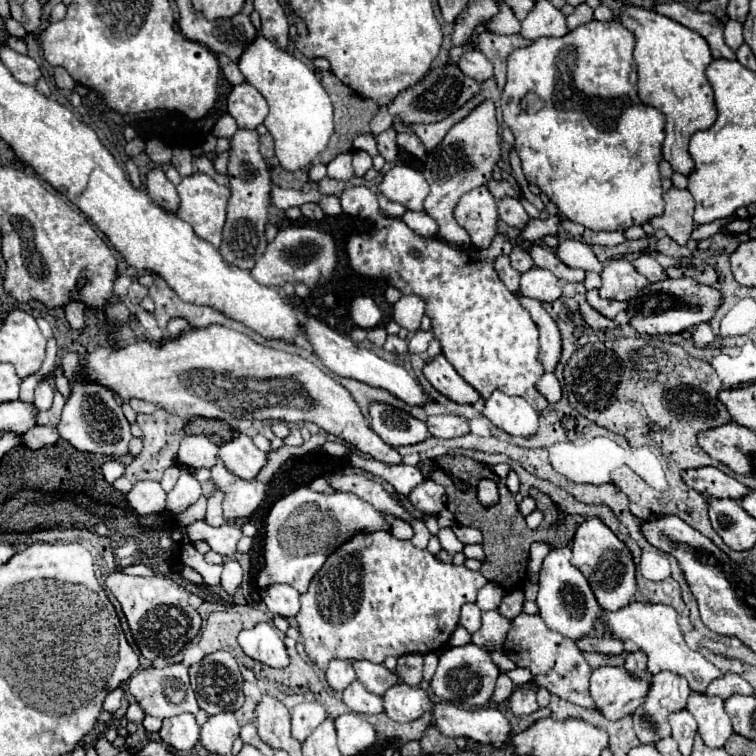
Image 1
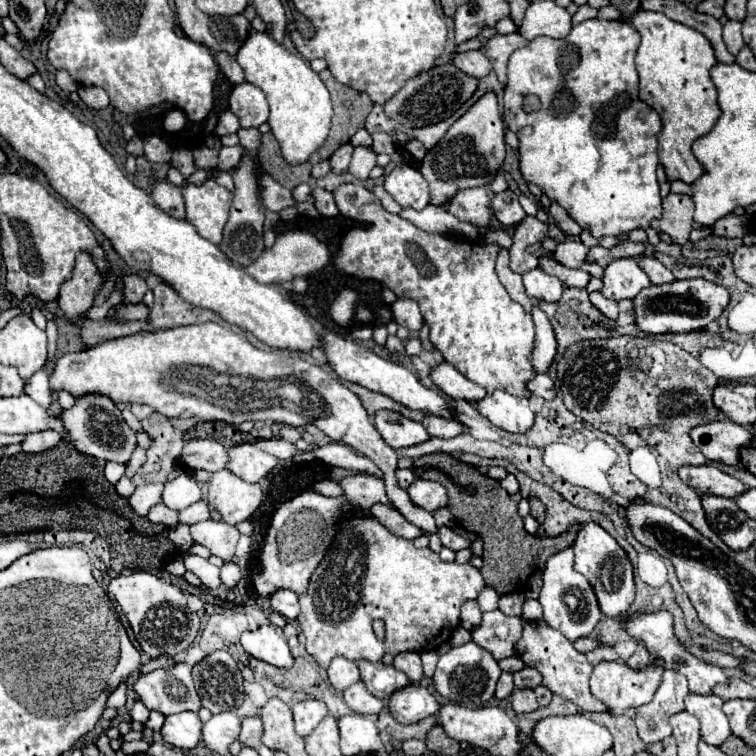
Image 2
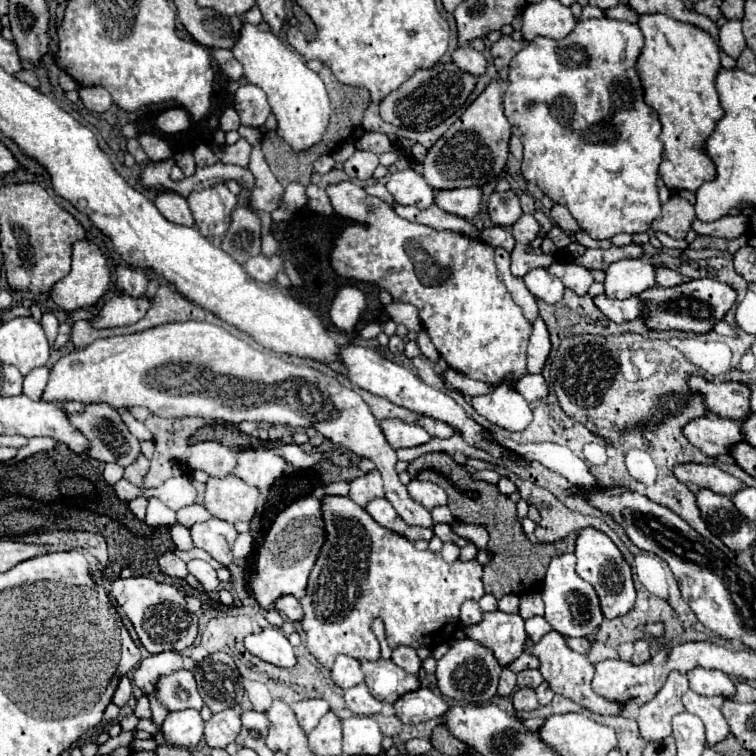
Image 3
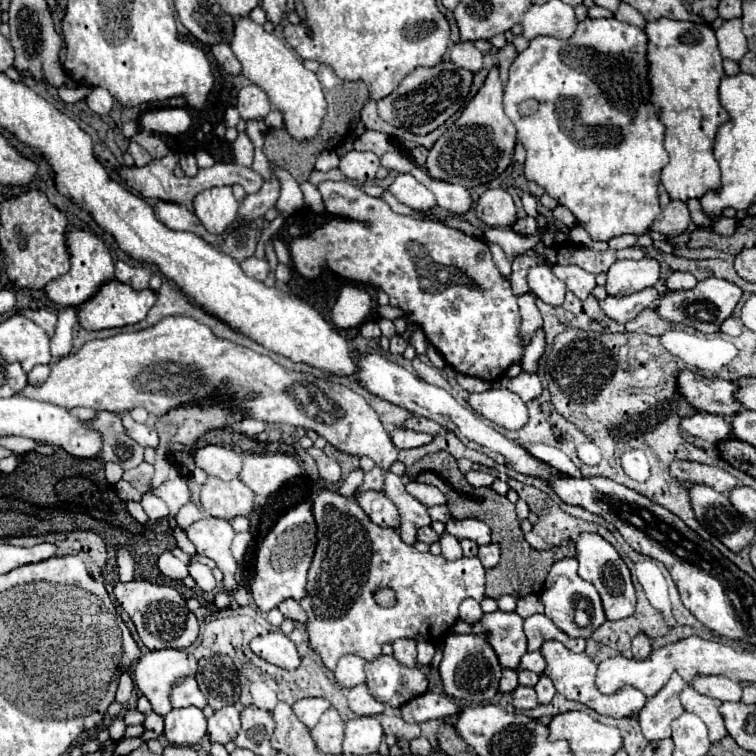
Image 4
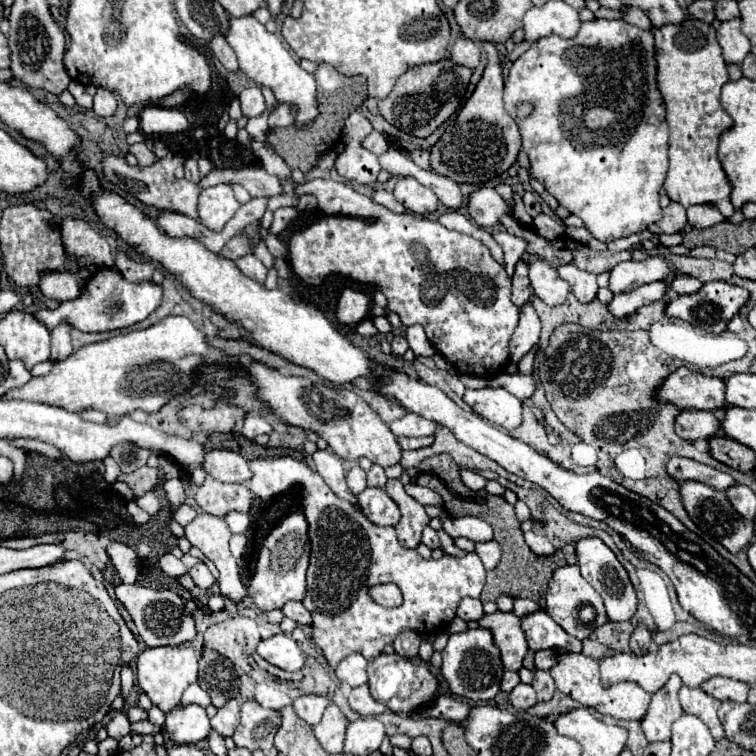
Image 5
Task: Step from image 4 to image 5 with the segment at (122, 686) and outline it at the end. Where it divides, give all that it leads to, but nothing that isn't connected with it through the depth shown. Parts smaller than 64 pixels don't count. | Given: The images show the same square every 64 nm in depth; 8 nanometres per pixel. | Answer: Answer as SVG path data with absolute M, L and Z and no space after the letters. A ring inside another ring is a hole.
M122 666L122 690L120 690L120 694L126 698L128 692L132 690L132 686L134 686L134 672L130 666Z

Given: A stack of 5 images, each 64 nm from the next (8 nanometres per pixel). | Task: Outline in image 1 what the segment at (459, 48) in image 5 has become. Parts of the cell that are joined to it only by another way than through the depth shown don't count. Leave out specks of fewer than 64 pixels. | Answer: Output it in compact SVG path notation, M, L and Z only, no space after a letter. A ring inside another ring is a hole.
M480 50L464 52L462 58L458 60L458 68L478 82L484 82L492 76L492 62Z

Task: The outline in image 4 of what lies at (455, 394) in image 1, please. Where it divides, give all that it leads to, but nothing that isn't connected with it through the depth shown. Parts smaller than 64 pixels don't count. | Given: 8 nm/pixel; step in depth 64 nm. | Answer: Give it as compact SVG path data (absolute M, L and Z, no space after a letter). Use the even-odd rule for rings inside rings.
M458 374L456 376L458 384L468 390L468 392L484 392L490 388L490 382L488 380L482 380L482 378L474 378L474 376L466 376L466 374Z

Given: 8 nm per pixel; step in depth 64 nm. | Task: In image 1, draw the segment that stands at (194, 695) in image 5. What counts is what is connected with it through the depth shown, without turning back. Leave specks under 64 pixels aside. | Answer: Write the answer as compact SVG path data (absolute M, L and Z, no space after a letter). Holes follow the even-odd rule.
M170 664L164 668L150 666L146 670L140 670L130 678L128 688L130 688L132 696L138 700L138 704L144 708L144 712L150 716L156 716L160 720L164 720L168 716L178 716L184 712L196 714L200 710L196 696L194 696L194 690L190 686L188 666L184 666L184 664Z

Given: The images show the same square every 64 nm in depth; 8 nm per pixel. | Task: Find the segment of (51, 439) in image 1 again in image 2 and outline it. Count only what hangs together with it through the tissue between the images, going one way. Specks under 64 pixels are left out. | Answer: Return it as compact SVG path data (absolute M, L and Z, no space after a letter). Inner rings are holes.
M36 432L36 434L28 434L26 440L22 442L22 452L28 454L36 454L36 452L44 452L54 448L60 442L60 434L58 432Z

